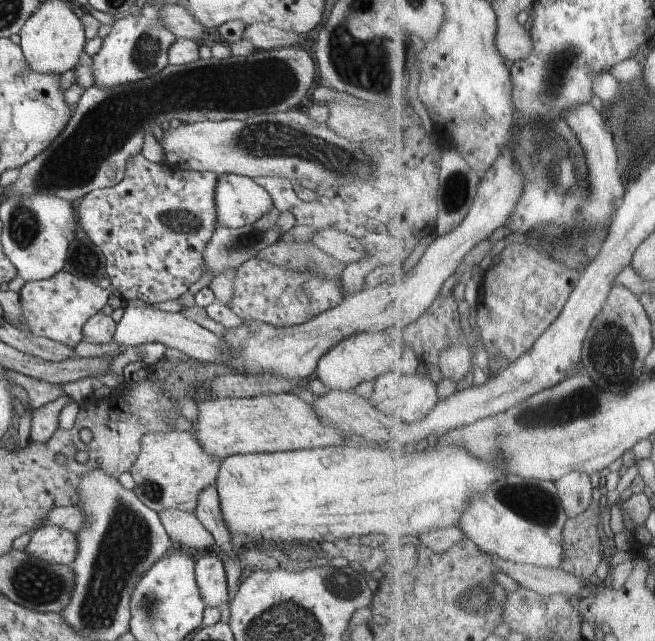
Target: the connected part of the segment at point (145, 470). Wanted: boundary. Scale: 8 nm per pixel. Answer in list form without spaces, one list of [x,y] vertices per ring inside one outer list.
[[[151,431],[142,436],[140,450],[129,470],[135,482],[134,494],[158,514],[168,509],[194,511],[200,492],[217,485],[223,460],[214,454],[206,454],[191,432]]]

